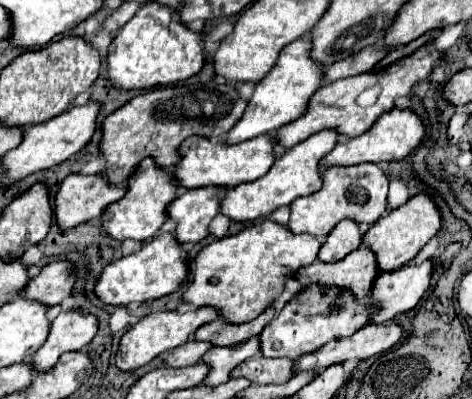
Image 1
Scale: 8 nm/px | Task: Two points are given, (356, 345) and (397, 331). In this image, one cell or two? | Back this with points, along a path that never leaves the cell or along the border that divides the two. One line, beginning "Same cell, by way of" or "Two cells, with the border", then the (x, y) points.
Same cell, by way of (383, 342)

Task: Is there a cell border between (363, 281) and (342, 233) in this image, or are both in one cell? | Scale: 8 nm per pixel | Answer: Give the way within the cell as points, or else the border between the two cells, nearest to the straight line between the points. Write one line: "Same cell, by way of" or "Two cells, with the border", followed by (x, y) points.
Two cells, with the border (318, 261), (324, 263), (339, 262), (339, 260), (343, 260), (343, 258), (345, 258), (347, 254), (354, 252), (357, 248), (360, 248), (362, 245)

